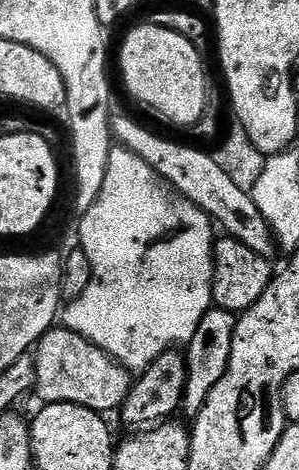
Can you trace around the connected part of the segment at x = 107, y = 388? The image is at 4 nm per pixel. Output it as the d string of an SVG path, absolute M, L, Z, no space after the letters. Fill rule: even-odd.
M64 324L54 325L39 339L33 359L37 377L35 394L42 398L42 403L79 404L105 416L108 410L120 411L121 405L127 400L131 389L130 371Z

